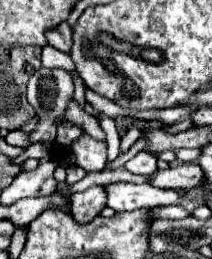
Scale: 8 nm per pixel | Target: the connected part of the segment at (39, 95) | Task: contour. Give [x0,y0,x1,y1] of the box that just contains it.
[27,68,75,142]

